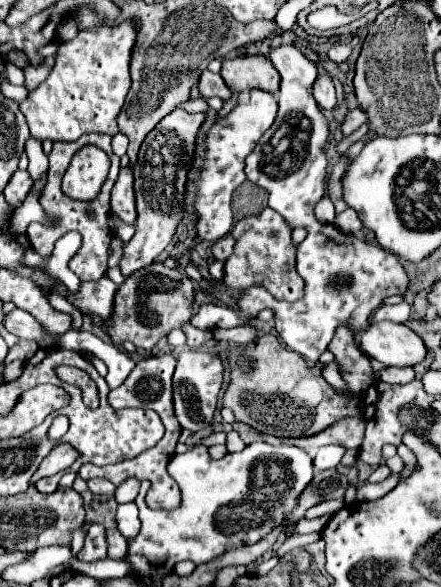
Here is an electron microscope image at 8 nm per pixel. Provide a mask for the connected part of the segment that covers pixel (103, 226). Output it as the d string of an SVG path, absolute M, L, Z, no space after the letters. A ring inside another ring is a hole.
M91 133L91 135L81 135L77 141L53 141L53 151L49 153L49 179L47 179L47 185L41 193L40 204L47 215L55 217L55 225L41 225L39 223L32 223L26 230L26 235L31 241L31 247L35 251L39 251L41 255L51 255L53 247L55 247L55 241L59 237L63 237L67 231L79 231L83 241L81 241L81 247L79 251L75 253L75 257L68 263L69 268L81 281L97 281L99 277L105 275L107 271L107 257L109 257L109 241L113 237L111 229L109 229L109 193L117 181L117 173L119 173L119 157L111 151L111 137L109 135L101 135L101 133ZM87 143L93 143L101 149L105 149L105 153L109 155L111 159L111 171L109 171L109 177L101 189L101 195L93 201L75 201L75 199L69 199L67 195L63 195L61 191L61 179L63 179L63 173L67 171L69 167L69 161L71 157Z

